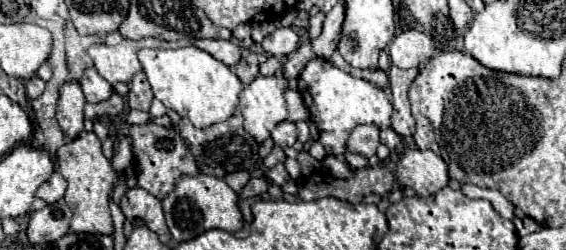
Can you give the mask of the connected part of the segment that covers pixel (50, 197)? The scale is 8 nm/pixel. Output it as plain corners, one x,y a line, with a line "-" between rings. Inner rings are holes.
54,171
54,173
48,177
48,181
44,181
44,183
38,187
36,197
40,197
40,199
46,201
46,203
56,203
58,199
64,197
64,193
66,193
66,179
64,179
58,171

